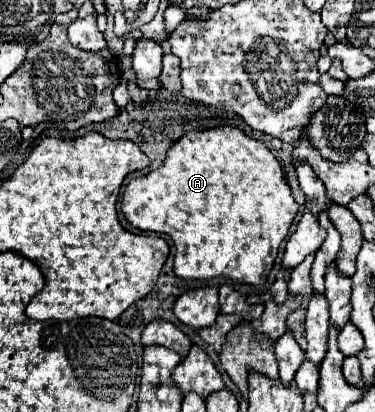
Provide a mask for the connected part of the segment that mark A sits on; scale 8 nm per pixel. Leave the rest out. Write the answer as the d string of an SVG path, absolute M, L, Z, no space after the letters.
M215 127L185 133L167 151L167 159L159 169L131 179L123 193L121 209L133 227L171 235L177 249L173 265L177 277L213 279L225 275L233 281L261 287L299 205L293 199L281 163L261 141L247 137L237 127Z

